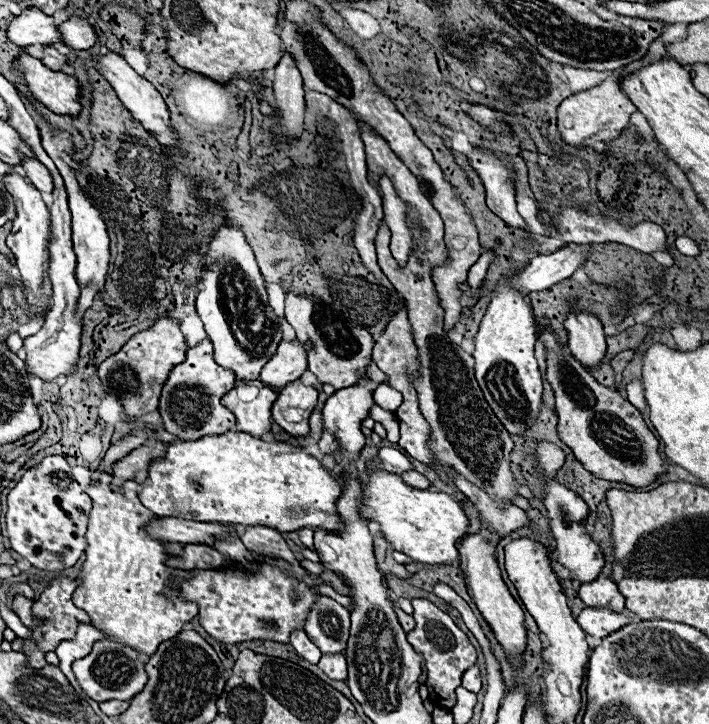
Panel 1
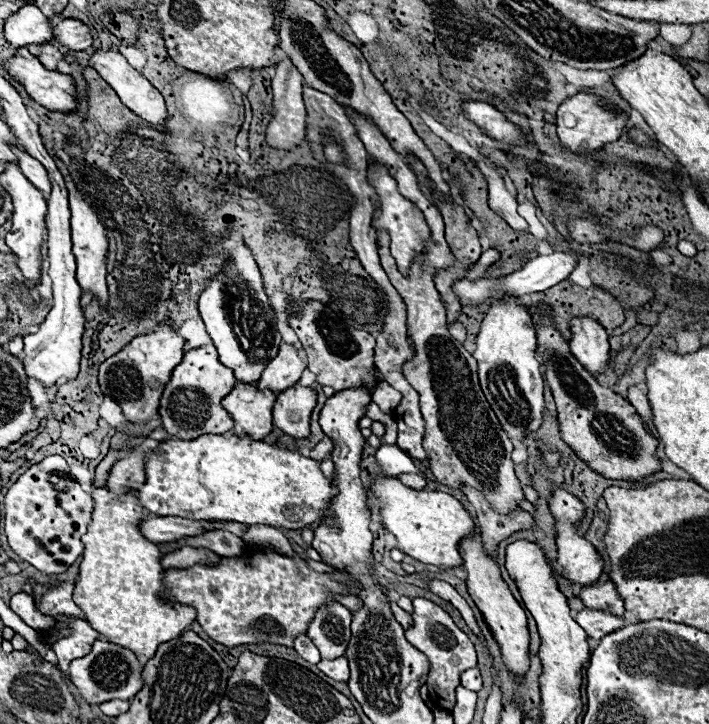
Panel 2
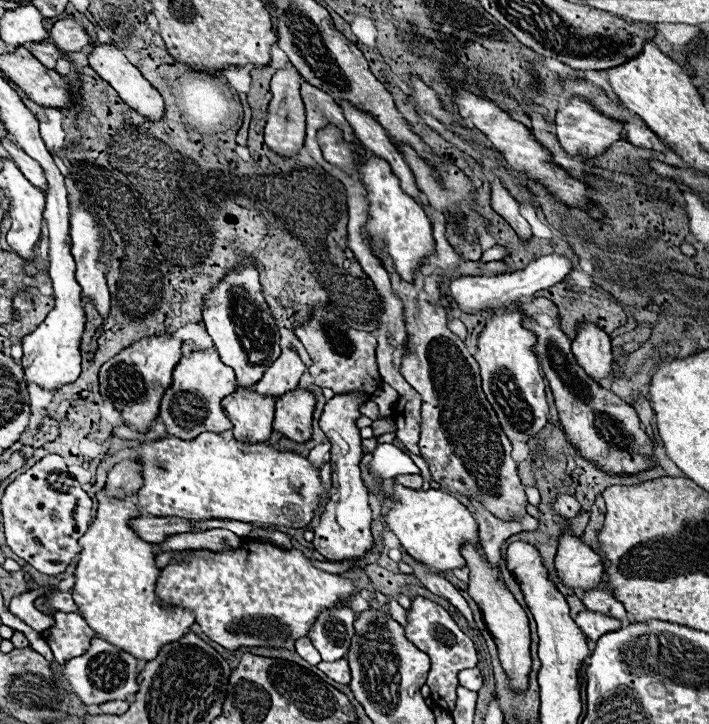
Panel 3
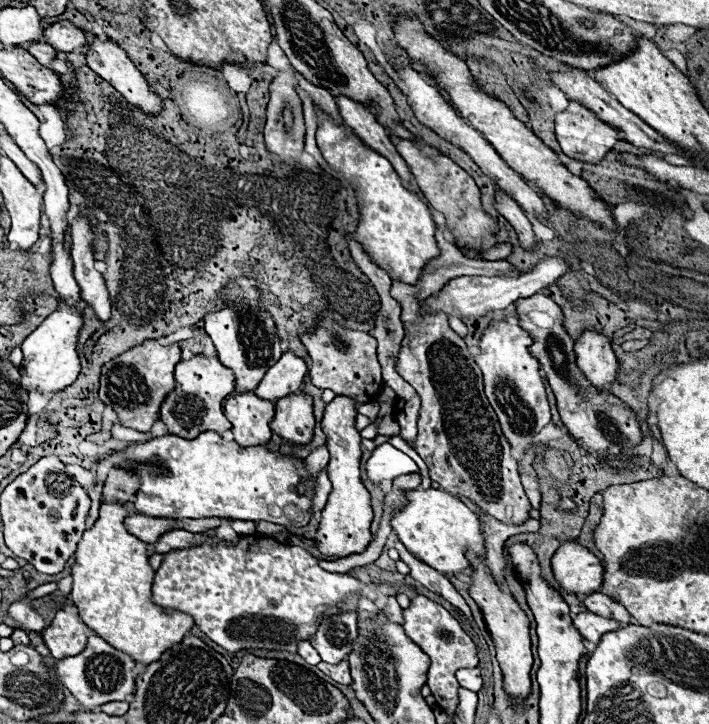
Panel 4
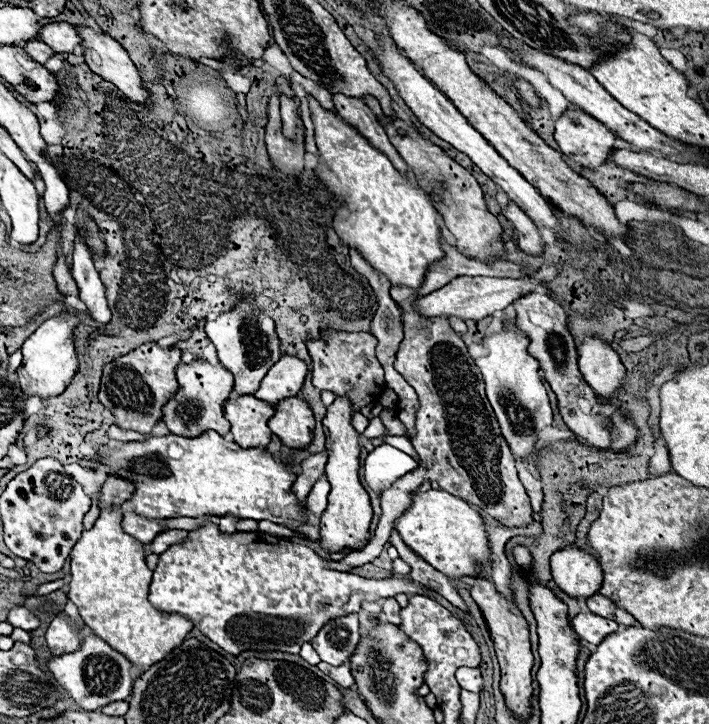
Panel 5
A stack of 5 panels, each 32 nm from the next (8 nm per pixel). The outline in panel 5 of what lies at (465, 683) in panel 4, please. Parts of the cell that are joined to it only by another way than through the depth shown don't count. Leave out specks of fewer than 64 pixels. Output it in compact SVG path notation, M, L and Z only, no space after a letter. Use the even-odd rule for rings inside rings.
M458 668L456 670L456 680L458 684L468 690L468 692L474 692L474 694L480 694L482 692L482 686L484 686L484 680L482 680L482 674L478 668Z

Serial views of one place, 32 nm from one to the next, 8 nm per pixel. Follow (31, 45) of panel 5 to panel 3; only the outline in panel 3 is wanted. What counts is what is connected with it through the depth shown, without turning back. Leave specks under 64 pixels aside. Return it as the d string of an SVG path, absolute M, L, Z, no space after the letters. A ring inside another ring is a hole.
M38 42L38 44L32 44L30 52L46 66L46 68L54 68L56 60L60 58L60 52L58 48L54 48L54 44L48 44L48 42Z

